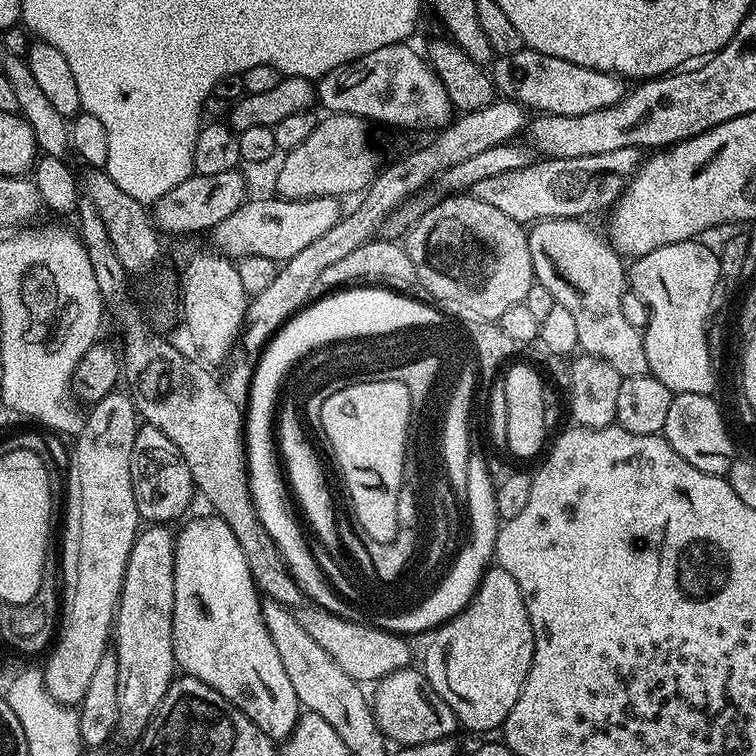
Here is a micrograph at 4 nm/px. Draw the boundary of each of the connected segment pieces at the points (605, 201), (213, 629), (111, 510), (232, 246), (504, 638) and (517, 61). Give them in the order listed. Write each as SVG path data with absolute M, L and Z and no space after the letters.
M638 148L610 150L610 154L586 154L582 158L540 158L522 170L510 170L474 182L470 195L525 226L537 220L592 218L588 216L615 205L641 163L642 152Z
M215 514L207 515L190 521L181 532L177 531L175 533L172 645L174 646L177 669L183 675L198 678L202 682L206 682L206 686L218 690L218 694L222 694L222 698L226 698L226 702L230 702L235 708L242 710L242 714L246 714L246 718L250 718L250 722L254 722L254 726L258 726L258 730L262 730L262 734L266 734L273 742L283 742L292 733L297 720L302 715L300 699L298 694L294 694L294 686L290 683L290 678L286 678L286 666L282 666L282 658L278 658L278 649L274 647L274 642L270 642L270 634L266 630L264 622L262 596L256 587L254 578L250 574L250 566L246 562L246 554L242 554L242 546L238 546L238 538L234 538L234 530L230 530L230 526L226 526L226 522L220 519L219 516Z
M117 390L106 394L97 404L91 405L87 409L84 425L79 432L75 433L76 445L72 448L72 457L68 460L68 486L66 482L66 492L68 488L68 517L64 520L64 576L62 572L62 611L58 616L58 635L51 645L50 653L52 657L48 660L48 665L43 665L44 681L46 690L59 704L69 706L79 705L81 698L86 694L86 686L90 686L90 677L94 675L94 669L98 667L98 662L102 662L105 652L109 651L110 641L114 636L114 621L116 618L116 608L120 605L120 591L124 585L124 575L126 574L126 562L132 549L132 543L137 538L138 529L142 521L138 514L138 506L134 502L134 490L130 486L130 453L134 450L134 438L138 427L138 413L135 404L132 403L131 395L127 391Z
M335 196L306 197L303 200L273 199L245 200L238 210L234 210L234 214L230 214L230 218L218 222L212 229L211 247L229 258L261 256L285 262L326 234L342 217L341 201Z
M499 566L487 569L472 600L451 620L444 621L431 633L432 641L424 652L422 671L430 686L454 710L457 721L472 732L492 732L503 725L504 720L514 710L518 694L528 681L528 671L534 658L534 630L530 626L530 614L518 582L506 574Z
M523 48L518 54L493 59L490 75L497 93L503 99L523 104L528 110L534 108L535 113L549 116L591 114L593 110L614 106L626 91L625 81L611 72L590 70L562 58L550 58L550 54L535 52L532 48Z

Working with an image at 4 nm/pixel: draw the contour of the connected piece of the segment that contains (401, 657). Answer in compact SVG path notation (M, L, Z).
M315 606L305 607L298 619L306 634L310 634L310 638L314 638L314 642L318 642L318 646L322 646L322 650L326 650L326 654L330 654L330 658L334 658L334 662L355 680L378 682L383 676L394 674L413 663L412 648L403 635L376 628L367 622L343 620Z

